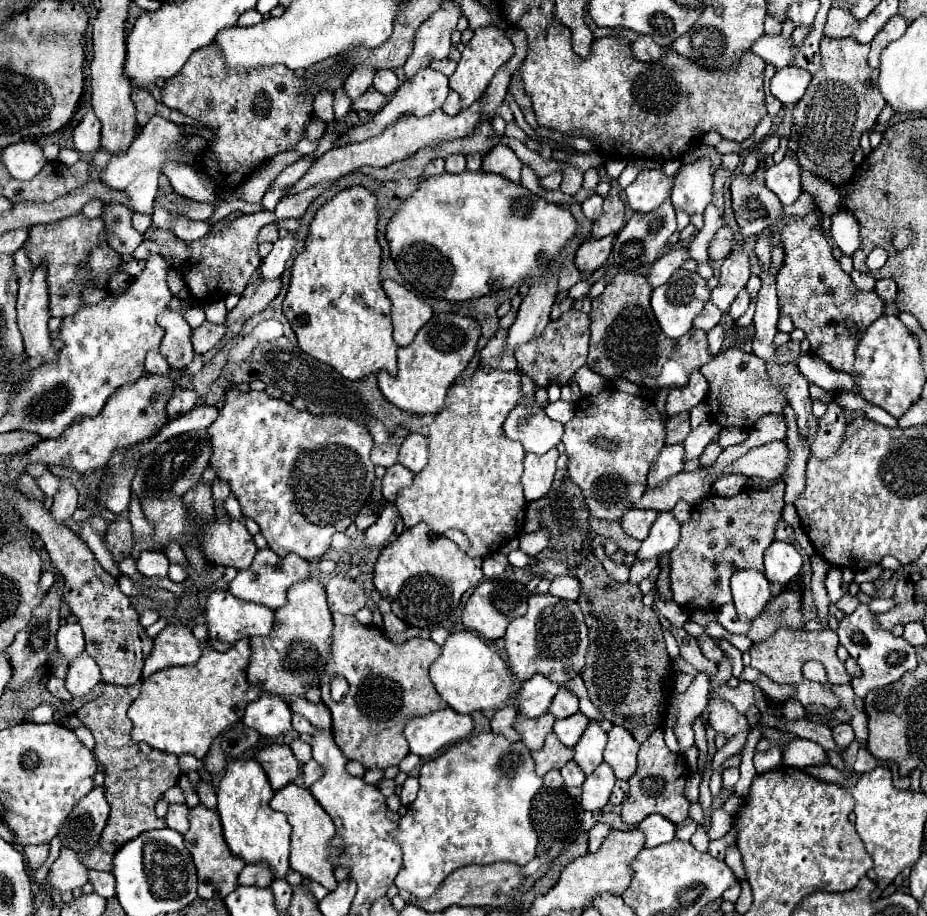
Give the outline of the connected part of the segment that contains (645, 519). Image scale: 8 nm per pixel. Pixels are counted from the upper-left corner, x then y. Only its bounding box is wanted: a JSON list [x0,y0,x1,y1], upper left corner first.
[622,511,658,541]

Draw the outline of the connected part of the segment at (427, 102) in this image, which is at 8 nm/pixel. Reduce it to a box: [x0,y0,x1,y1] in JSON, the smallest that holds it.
[340,67,448,145]

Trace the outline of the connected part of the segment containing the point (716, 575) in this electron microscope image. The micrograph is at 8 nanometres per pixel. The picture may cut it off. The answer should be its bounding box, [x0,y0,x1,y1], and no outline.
[670,481,784,611]

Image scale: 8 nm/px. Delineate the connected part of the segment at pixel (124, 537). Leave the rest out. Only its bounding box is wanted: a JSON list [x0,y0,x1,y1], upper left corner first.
[104,509,134,567]

